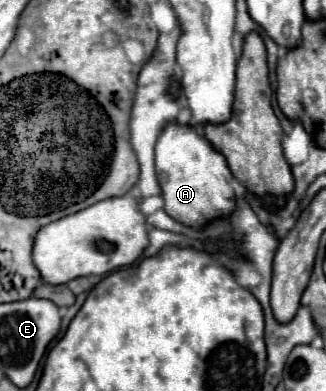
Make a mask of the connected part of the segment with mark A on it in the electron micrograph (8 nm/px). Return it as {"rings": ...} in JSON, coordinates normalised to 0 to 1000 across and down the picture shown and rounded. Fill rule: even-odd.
{"rings":[[[521,315],[497,335],[479,366],[479,442],[497,478],[503,540],[558,575],[613,586],[724,540],[712,442],[693,407],[583,320]]]}

